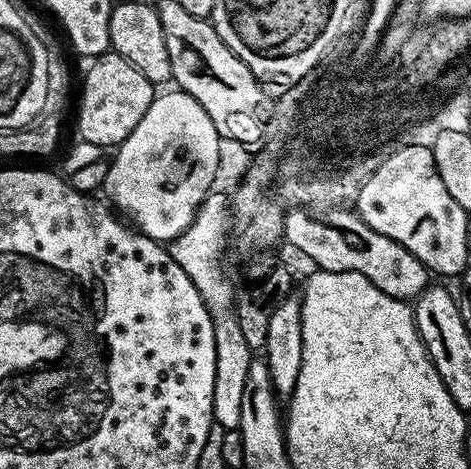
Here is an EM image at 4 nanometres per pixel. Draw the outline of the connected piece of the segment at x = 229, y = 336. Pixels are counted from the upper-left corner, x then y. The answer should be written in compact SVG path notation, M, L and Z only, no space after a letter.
M207 195L206 200L198 207L198 211L194 214L192 225L188 225L179 239L173 240L172 254L174 260L184 269L184 273L188 273L188 277L192 277L192 281L196 285L196 289L200 293L200 297L204 301L204 305L208 309L208 313L212 317L212 325L214 326L214 352L216 353L216 377L214 378L214 423L222 429L230 429L236 423L236 400L239 398L240 390L240 367L238 371L238 347L240 348L240 340L238 337L238 321L234 317L234 297L235 288L230 288L230 279L226 276L226 271L222 268L222 250L228 247L228 236L231 224L231 200L225 195Z

